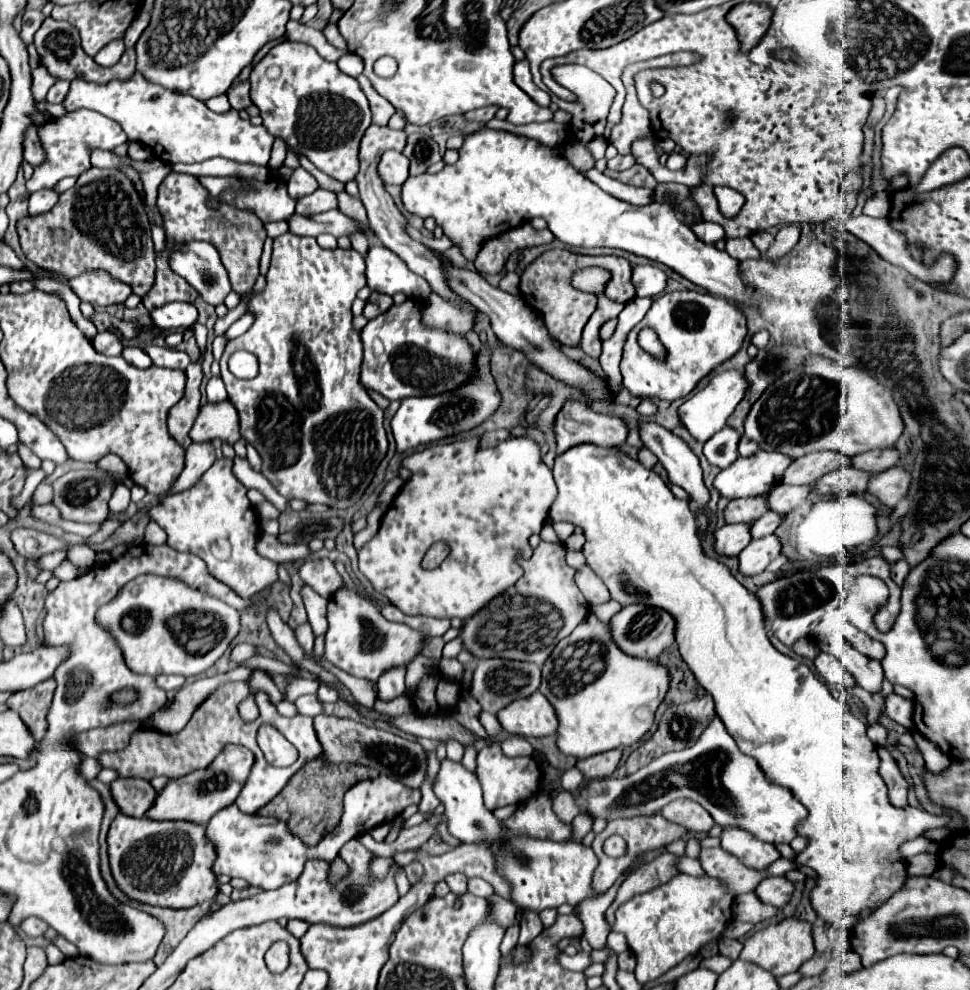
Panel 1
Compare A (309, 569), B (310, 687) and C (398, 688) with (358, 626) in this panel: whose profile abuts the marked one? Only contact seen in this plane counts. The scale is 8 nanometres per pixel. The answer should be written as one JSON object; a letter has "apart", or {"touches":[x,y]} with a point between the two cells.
{"A":{"touches":[335,591]},"B":"apart","C":{"touches":[389,669]}}

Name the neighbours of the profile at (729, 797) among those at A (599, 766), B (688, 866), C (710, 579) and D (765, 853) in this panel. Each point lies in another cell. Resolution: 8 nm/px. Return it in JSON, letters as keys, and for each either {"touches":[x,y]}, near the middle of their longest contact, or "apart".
{"A":{"touches":[599,778]},"B":"apart","C":{"touches":[764,772]},"D":{"touches":[751,834]}}

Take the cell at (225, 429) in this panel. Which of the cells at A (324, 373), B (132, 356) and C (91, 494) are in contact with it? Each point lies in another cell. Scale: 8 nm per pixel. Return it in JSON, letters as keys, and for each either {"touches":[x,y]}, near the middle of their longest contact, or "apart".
{"A":{"touches":[238,415]},"B":"apart","C":"apart"}

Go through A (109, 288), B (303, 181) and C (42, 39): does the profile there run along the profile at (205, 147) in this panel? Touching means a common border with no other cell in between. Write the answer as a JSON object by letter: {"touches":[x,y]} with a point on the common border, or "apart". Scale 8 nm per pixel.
{"A":"apart","B":"apart","C":{"touches":[103,83]}}

